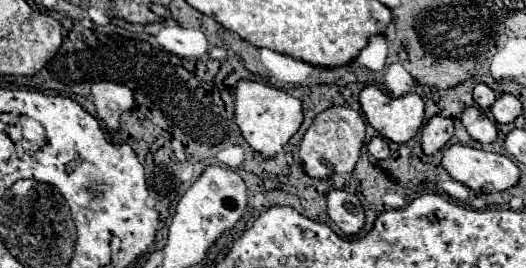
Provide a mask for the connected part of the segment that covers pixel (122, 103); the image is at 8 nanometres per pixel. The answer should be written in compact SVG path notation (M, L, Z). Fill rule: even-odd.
M111 81L95 83L91 91L93 91L93 103L95 103L99 119L103 121L109 133L115 133L119 129L119 115L133 107L131 91Z

